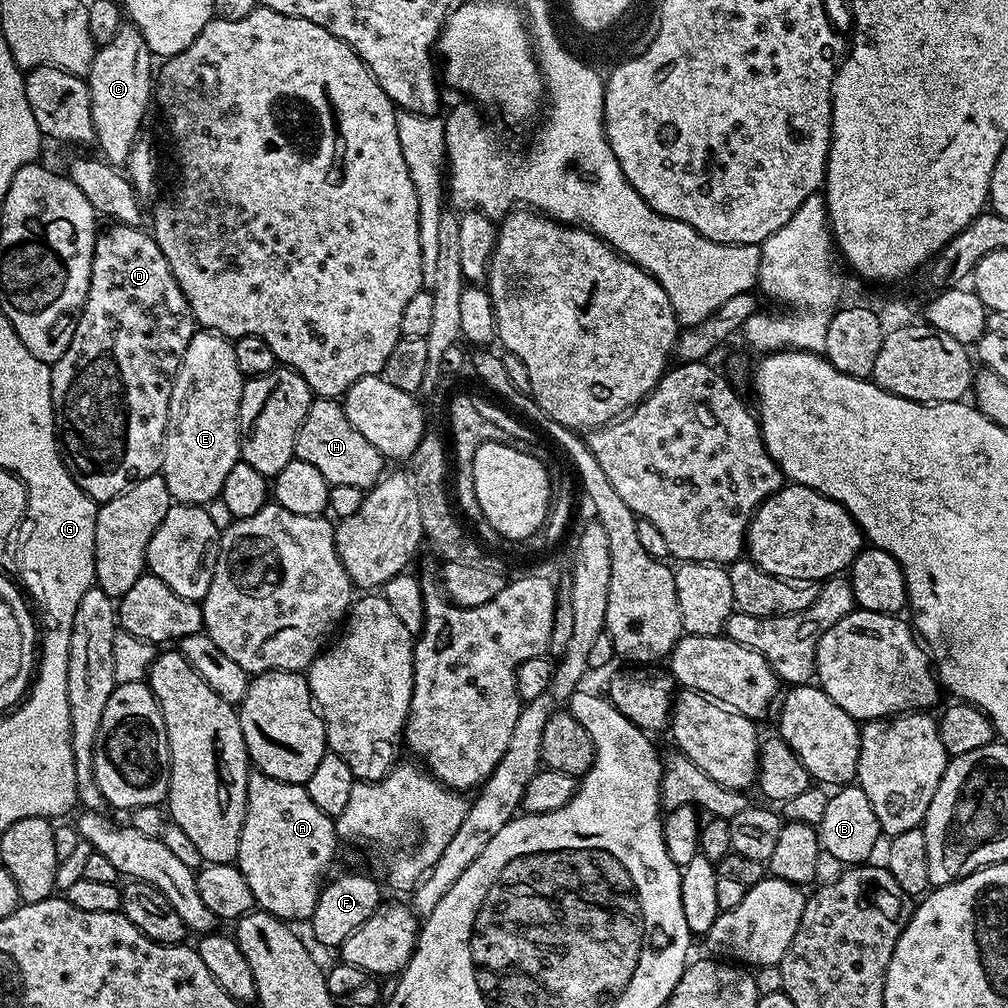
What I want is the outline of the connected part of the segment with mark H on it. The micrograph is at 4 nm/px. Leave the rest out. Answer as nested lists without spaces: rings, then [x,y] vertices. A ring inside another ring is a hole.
[[[336,398],[313,399],[310,410],[302,422],[296,435],[295,459],[310,462],[326,478],[328,485],[358,486],[369,490],[385,475],[386,457],[381,454],[354,426],[350,426],[350,418],[346,418],[344,405]]]

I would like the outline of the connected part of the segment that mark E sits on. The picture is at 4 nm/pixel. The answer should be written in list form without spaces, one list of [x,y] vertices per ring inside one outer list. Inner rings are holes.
[[[197,330],[182,354],[180,365],[172,377],[172,393],[168,407],[168,425],[164,431],[164,449],[160,459],[160,472],[177,504],[206,506],[217,499],[226,482],[226,474],[234,470],[240,458],[240,399],[246,377],[234,362],[233,341],[219,332]]]

